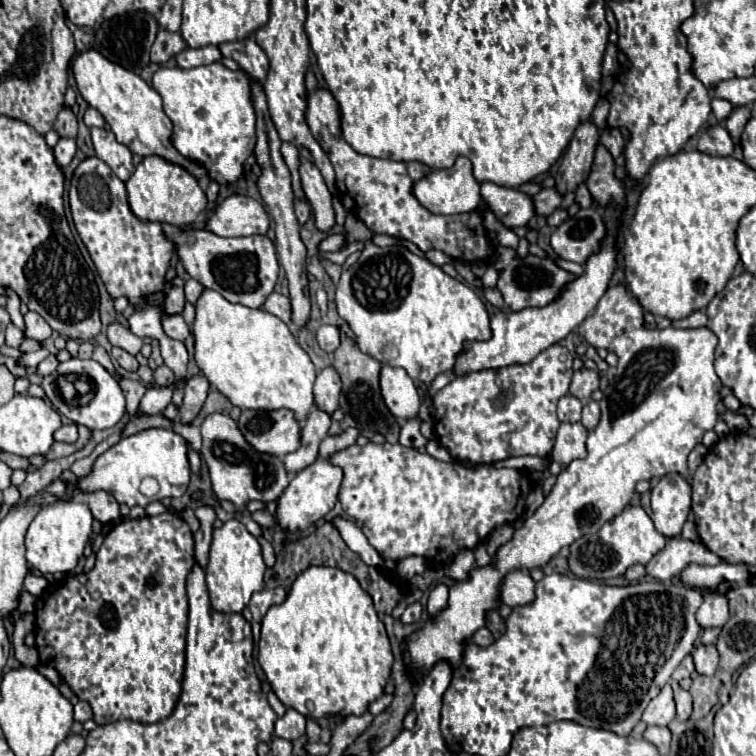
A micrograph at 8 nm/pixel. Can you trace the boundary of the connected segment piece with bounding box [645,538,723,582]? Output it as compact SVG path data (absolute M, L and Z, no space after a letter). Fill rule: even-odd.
M669 538L665 550L655 554L653 560L645 566L645 570L647 570L647 576L663 582L663 580L671 580L673 576L677 576L691 562L713 566L713 564L721 564L723 560L719 560L719 556L707 550L701 542Z

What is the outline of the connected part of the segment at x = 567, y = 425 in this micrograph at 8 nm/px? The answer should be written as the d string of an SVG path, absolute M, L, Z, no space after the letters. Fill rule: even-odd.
M563 422L557 430L557 440L551 452L551 458L561 464L567 466L571 460L583 458L587 456L587 428L581 422Z

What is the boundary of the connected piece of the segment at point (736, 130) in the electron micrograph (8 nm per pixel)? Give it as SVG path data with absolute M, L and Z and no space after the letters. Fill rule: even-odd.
M739 106L729 114L729 118L725 120L725 128L727 128L727 132L731 134L733 140L739 140L739 136L741 136L749 118L751 118L751 112L745 106Z

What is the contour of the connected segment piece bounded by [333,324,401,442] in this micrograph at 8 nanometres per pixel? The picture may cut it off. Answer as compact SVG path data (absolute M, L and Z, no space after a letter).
M341 324L339 328L341 328L341 346L333 354L333 368L339 372L339 376L343 380L343 390L341 390L341 400L339 400L339 406L345 414L345 418L341 420L343 428L371 430L375 434L383 434L387 442L397 442L399 430L401 430L401 420L391 416L391 412L387 410L387 406L383 402L381 388L379 388L381 362L363 354L357 348L355 334L351 332L351 328L347 324Z

